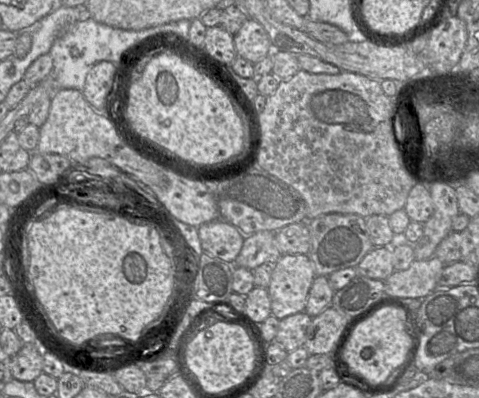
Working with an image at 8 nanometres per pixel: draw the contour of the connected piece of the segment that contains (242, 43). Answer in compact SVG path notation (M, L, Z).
M247 18L233 37L237 56L251 63L256 63L273 53L268 33L254 19Z

